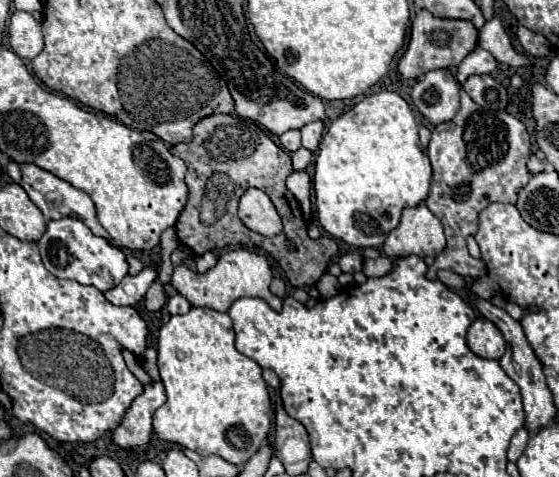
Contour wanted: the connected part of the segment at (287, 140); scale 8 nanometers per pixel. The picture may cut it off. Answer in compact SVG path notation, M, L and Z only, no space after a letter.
M299 130L283 132L283 134L279 136L279 140L281 140L283 148L287 148L289 152L295 152L295 150L301 146L301 134L299 134Z

